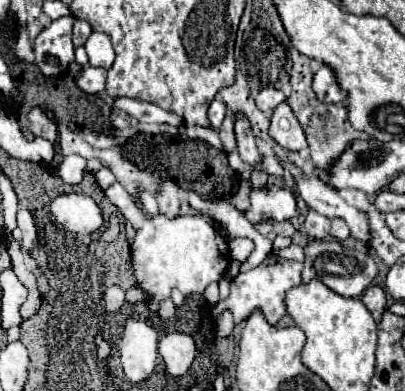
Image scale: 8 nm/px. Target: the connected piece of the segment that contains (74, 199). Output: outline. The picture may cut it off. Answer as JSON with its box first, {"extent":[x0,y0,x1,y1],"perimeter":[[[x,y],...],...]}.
{"extent":[51,194,101,234],"perimeter":[[[61,194],[51,202],[57,222],[75,234],[93,234],[101,228],[101,206],[85,194]]]}

